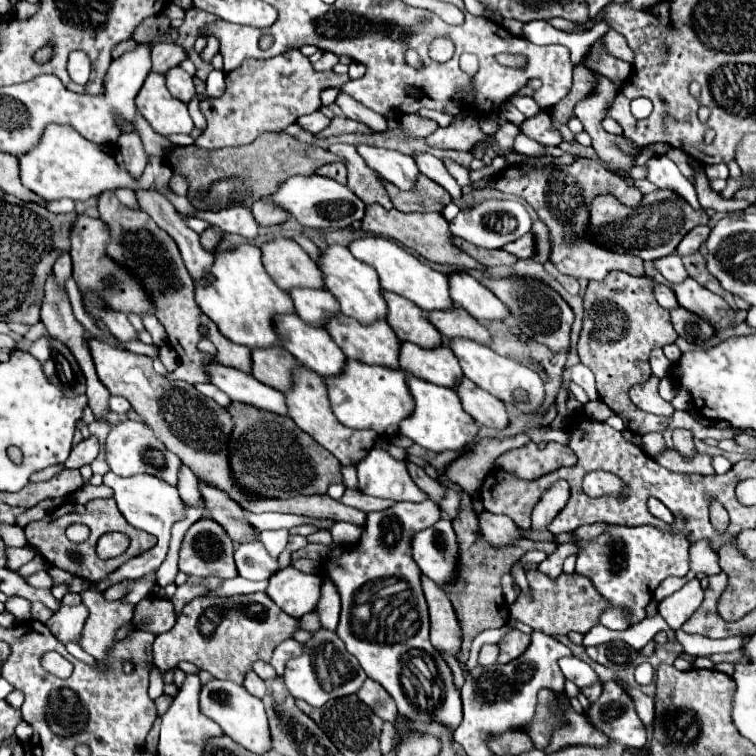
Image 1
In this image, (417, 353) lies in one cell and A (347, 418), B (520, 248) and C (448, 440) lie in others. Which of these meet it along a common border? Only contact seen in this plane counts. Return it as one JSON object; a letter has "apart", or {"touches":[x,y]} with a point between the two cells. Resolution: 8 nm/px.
{"A":{"touches":[403,370]},"B":"apart","C":{"touches":[429,381]}}

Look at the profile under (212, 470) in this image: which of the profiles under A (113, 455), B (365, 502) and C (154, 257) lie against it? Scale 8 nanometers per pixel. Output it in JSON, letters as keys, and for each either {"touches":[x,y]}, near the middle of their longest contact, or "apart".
{"A":{"touches":[162,442]},"B":{"touches":[352,506]},"C":{"touches":[179,380]}}

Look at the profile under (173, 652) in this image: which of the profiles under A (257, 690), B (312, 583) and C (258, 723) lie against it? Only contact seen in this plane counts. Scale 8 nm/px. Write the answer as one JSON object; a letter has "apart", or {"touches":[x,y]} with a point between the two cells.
{"A":{"touches":[245,675]},"B":{"touches":[279,607]},"C":{"touches":[227,680]}}

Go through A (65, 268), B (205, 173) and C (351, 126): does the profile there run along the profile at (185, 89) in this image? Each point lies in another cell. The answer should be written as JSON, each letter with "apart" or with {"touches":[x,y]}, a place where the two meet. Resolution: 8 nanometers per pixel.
{"A":"apart","B":"apart","C":"apart"}

